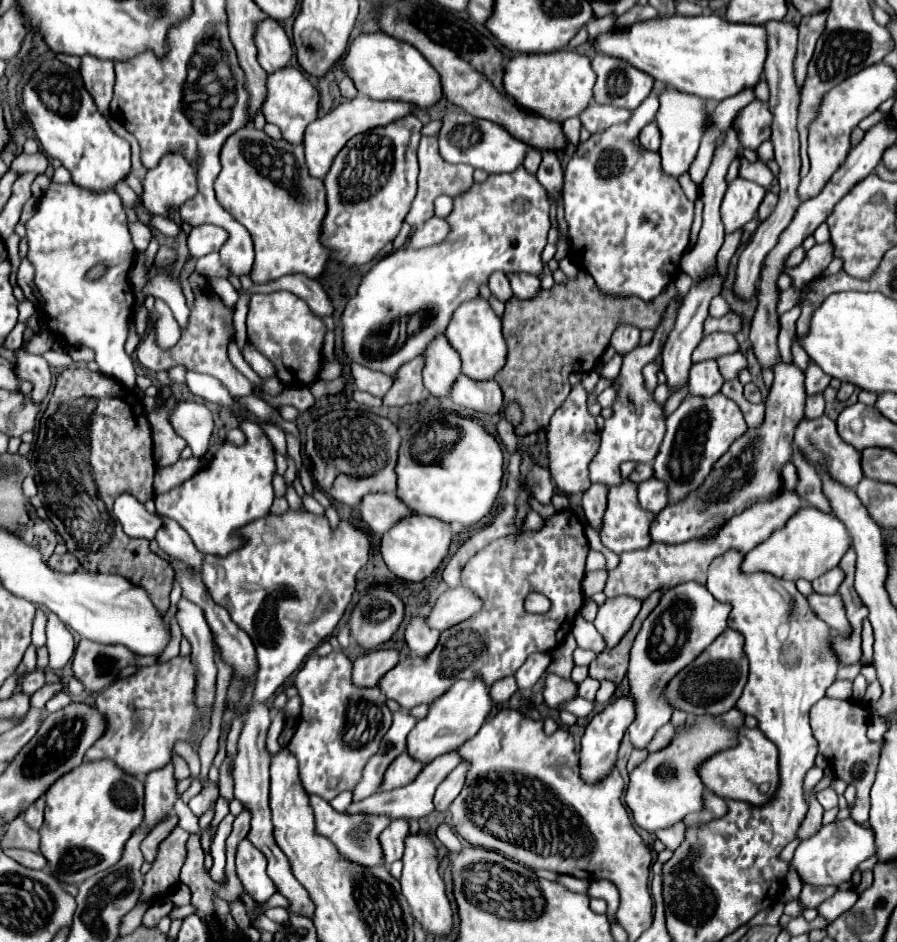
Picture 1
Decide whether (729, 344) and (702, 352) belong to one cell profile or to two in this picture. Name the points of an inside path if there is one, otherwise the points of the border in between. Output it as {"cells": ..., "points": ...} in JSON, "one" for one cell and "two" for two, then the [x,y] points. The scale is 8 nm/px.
{"cells":"one","points":[[716,350]]}

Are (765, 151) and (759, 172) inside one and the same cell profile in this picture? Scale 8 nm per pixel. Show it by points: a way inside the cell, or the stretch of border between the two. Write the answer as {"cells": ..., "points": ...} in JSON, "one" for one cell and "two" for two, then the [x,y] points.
{"cells":"two","points":[[758,159],[763,160],[770,167],[772,174],[774,174],[774,176],[776,177]]}

